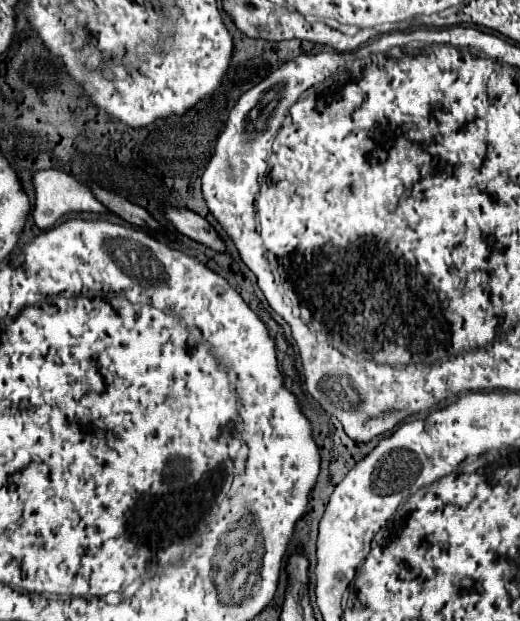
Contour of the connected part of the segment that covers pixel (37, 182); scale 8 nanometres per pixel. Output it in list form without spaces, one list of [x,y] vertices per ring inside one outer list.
[[[38,169],[32,175],[32,187],[36,193],[36,203],[32,209],[34,223],[40,229],[50,229],[58,219],[62,219],[70,211],[94,211],[94,213],[104,213],[106,207],[96,201],[96,197],[86,189],[80,181],[76,181],[72,175],[58,171],[58,169]]]

